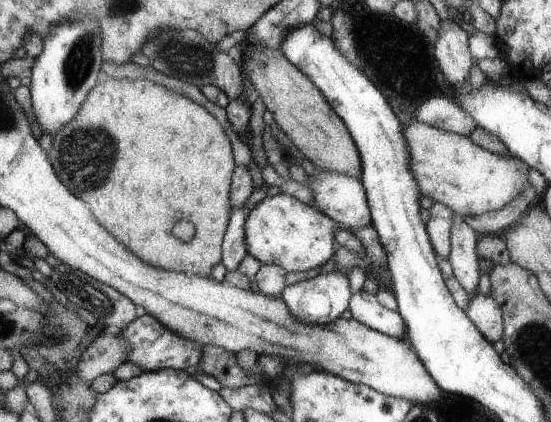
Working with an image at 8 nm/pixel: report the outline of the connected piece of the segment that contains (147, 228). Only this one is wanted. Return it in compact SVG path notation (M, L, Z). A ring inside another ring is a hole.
M110 74L102 75L99 78L99 83L94 86L94 89L86 98L78 115L65 128L62 128L53 135L49 159L53 163L58 177L65 183L67 189L76 197L83 197L83 201L87 201L87 205L91 205L91 209L95 209L95 220L107 232L111 231L111 235L117 241L123 241L123 245L127 245L127 249L140 261L143 261L143 264L164 271L180 272L189 276L206 276L209 278L213 268L222 263L222 242L225 240L226 230L229 228L230 216L233 212L231 193L234 170L237 168L238 163L237 159L233 156L231 141L225 135L223 127L201 105L197 105L191 99L181 97L181 95L177 95L177 93L173 93L173 91L153 83L153 81L147 81L147 79L137 79L137 81L131 79L129 81L127 78L113 79ZM179 221L193 223L195 226L195 235L187 243L183 243L183 241L180 241L173 235L173 227Z

